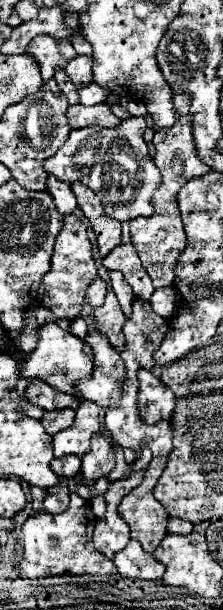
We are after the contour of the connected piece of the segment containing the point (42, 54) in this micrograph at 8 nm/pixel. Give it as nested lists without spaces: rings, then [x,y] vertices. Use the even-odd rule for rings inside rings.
[[[41,35],[41,37],[35,37],[27,47],[27,53],[39,63],[43,81],[49,81],[57,67],[65,69],[65,65],[77,55],[75,49],[71,47],[71,43],[69,43],[69,55],[63,55],[63,51],[59,51],[59,45],[61,45],[59,39]]]

